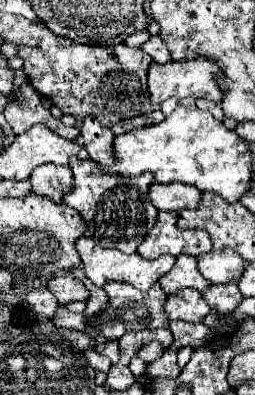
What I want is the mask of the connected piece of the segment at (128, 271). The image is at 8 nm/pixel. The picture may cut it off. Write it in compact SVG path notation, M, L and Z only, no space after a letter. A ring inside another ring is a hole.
M81 236L77 240L77 252L81 256L81 264L83 264L83 272L85 276L95 284L95 286L103 286L105 282L109 280L119 280L119 282L127 282L143 292L147 292L163 274L167 274L173 264L175 264L175 258L173 256L159 256L155 260L147 260L143 256L139 256L137 252L135 254L123 254L119 250L111 250L111 248L101 248L99 244L93 244L91 238L87 236Z

